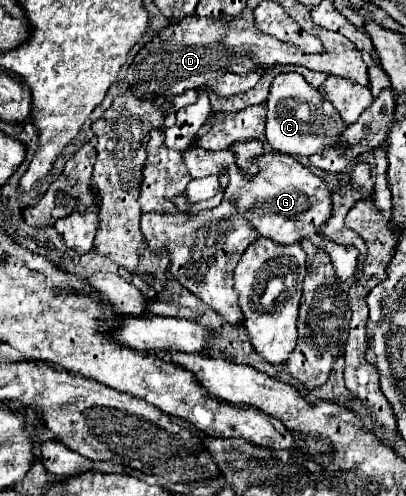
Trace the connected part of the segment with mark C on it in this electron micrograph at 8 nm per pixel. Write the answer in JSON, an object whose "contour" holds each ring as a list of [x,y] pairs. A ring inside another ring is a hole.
{"contour":[[[279,73],[271,83],[271,93],[267,99],[267,143],[287,155],[309,157],[325,151],[325,147],[337,147],[341,151],[341,135],[345,133],[345,123],[341,123],[341,115],[333,111],[333,103],[323,99],[317,89],[307,85],[307,81],[299,73]]]}

